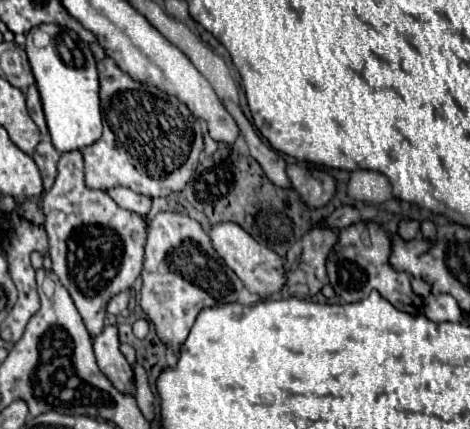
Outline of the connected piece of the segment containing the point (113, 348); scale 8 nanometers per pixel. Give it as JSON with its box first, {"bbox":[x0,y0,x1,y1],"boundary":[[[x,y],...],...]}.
{"bbox":[92,324,134,394],"boundary":[[[110,324],[106,326],[98,336],[92,338],[94,356],[98,362],[98,368],[110,378],[110,382],[120,392],[134,394],[134,374],[130,370],[130,364],[120,352],[120,340],[118,340],[118,326]]]}

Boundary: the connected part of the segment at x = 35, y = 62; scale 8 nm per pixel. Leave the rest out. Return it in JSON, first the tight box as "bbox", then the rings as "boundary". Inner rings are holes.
{"bbox":[24,24,102,152],"boundary":[[[40,24],[26,34],[24,50],[28,54],[28,62],[36,78],[36,86],[42,98],[54,148],[58,152],[70,152],[94,144],[102,134],[102,120],[100,120],[96,60],[88,50],[88,46],[84,46],[78,34],[68,28],[60,28],[58,24]],[[36,30],[42,30],[50,36],[50,42],[46,46],[34,44],[32,38]]]}

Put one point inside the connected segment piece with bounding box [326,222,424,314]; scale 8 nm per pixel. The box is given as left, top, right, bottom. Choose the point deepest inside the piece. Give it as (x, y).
(354, 269)

